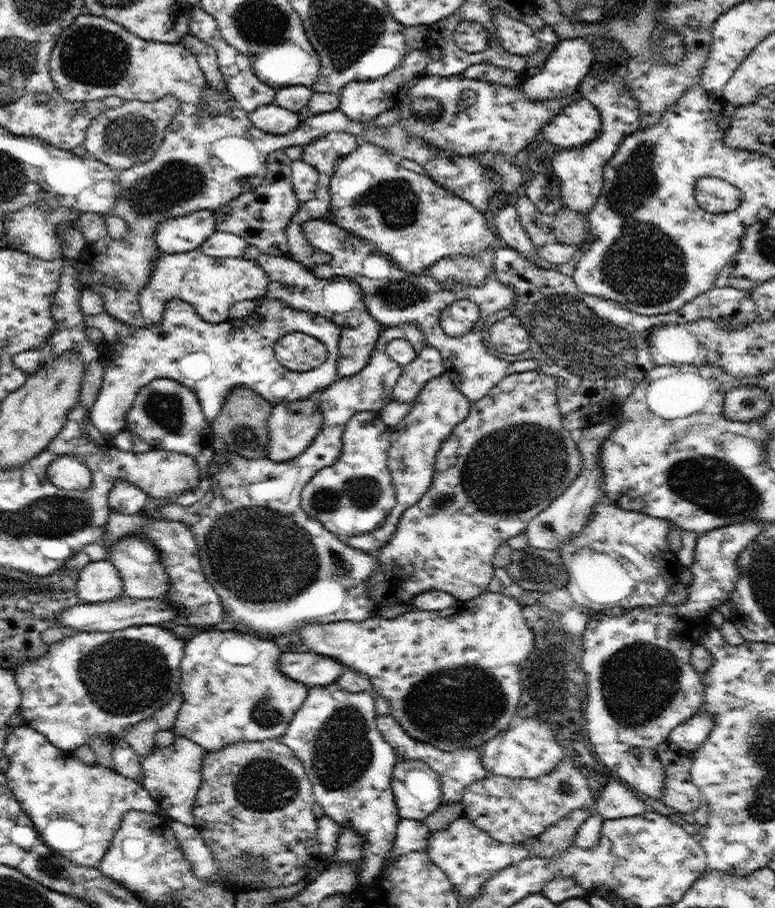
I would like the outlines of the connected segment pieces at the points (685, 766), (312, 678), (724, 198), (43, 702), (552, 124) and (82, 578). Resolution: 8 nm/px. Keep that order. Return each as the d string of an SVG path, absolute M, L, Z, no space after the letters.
M667 738L657 746L656 752L666 776L662 802L680 813L693 813L704 802L702 793L692 783L693 751Z
M294 649L282 653L277 662L278 668L292 680L297 680L307 687L316 684L332 684L343 671L343 664L331 656L316 652L297 652Z
M700 177L695 182L695 199L700 208L714 214L743 205L740 190L718 177Z
M140 625L114 632L98 632L97 630L93 630L93 632L80 631L72 636L52 643L45 652L45 656L42 655L36 660L26 659L25 661L20 661L15 668L15 679L21 690L21 705L19 706L18 711L24 716L24 724L45 734L45 737L54 744L54 746L65 751L74 751L79 746L87 744L87 741L91 736L99 736L99 734L106 734L110 736L113 741L122 738L121 736L124 730L130 728L130 726L134 726L134 724L138 724L141 720L152 716L152 714L159 708L168 704L172 696L179 691L181 683L181 660L183 657L185 641L186 636L180 640L180 638L176 638L172 632L164 630L164 628L159 625Z
M583 97L564 105L542 128L545 140L560 149L580 148L595 141L601 129L600 111Z
M104 559L90 561L78 576L77 595L84 603L101 603L114 600L123 593L119 570Z

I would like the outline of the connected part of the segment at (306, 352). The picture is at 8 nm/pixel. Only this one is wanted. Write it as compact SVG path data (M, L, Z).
M300 332L284 334L274 346L275 357L282 367L308 372L327 360L327 347L316 338Z

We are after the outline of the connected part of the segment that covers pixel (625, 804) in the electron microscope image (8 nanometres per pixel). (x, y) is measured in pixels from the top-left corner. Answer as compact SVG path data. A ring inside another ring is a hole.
M618 778L608 780L600 798L595 802L595 807L595 812L605 820L636 817L647 812L645 803Z

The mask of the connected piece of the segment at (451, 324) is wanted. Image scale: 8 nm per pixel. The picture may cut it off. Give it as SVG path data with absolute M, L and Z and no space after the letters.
M461 299L448 304L442 312L440 324L448 337L458 338L470 332L479 318L480 308L477 304L469 299Z

